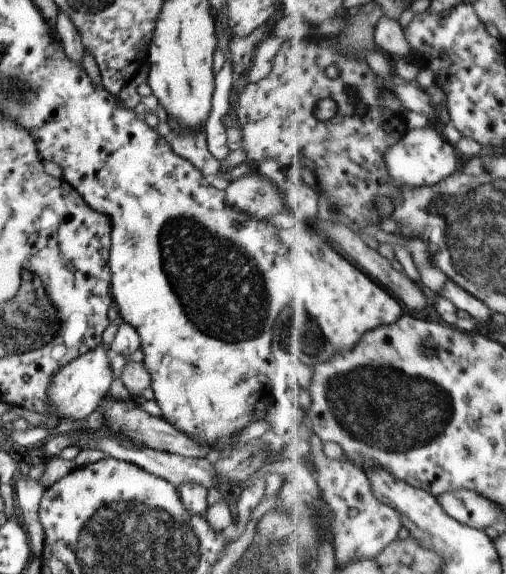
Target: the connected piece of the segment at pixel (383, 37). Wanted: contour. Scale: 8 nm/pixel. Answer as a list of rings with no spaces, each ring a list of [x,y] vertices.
[[[383,17],[376,28],[377,49],[391,55],[399,55],[401,58],[409,58],[414,55],[414,49],[406,38],[401,25],[389,17]]]

